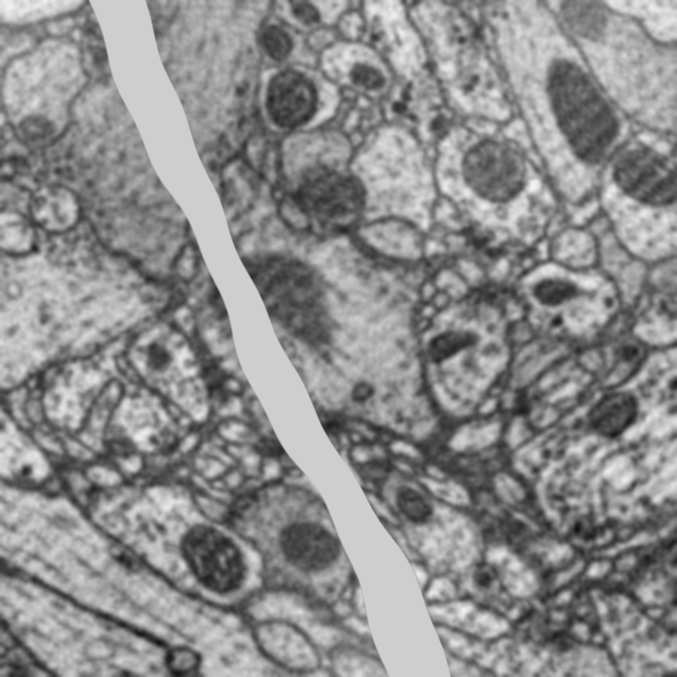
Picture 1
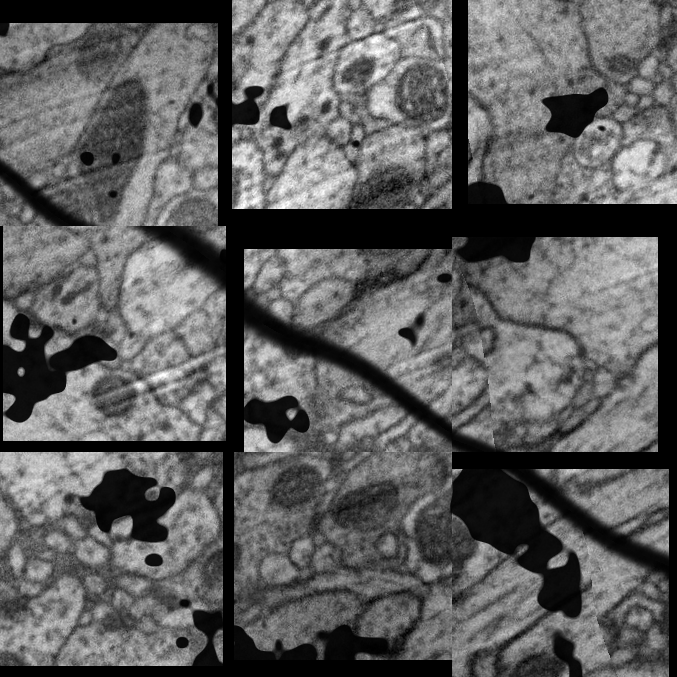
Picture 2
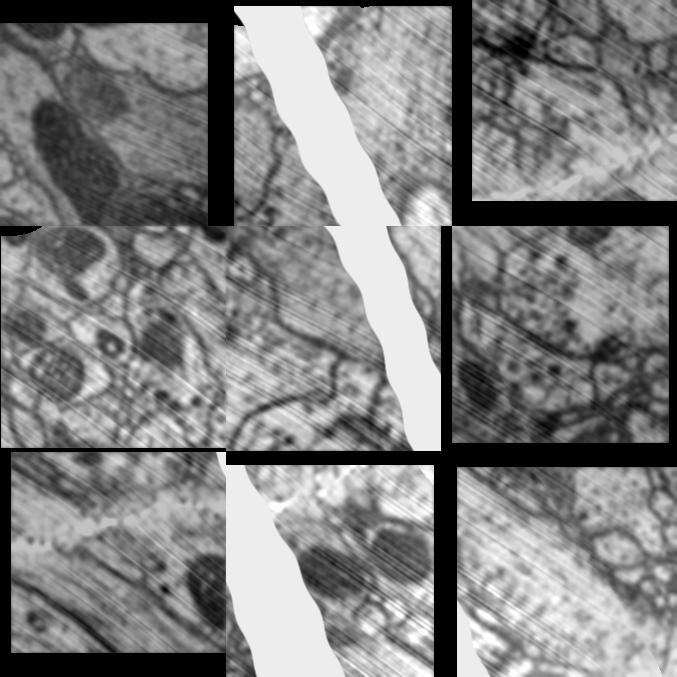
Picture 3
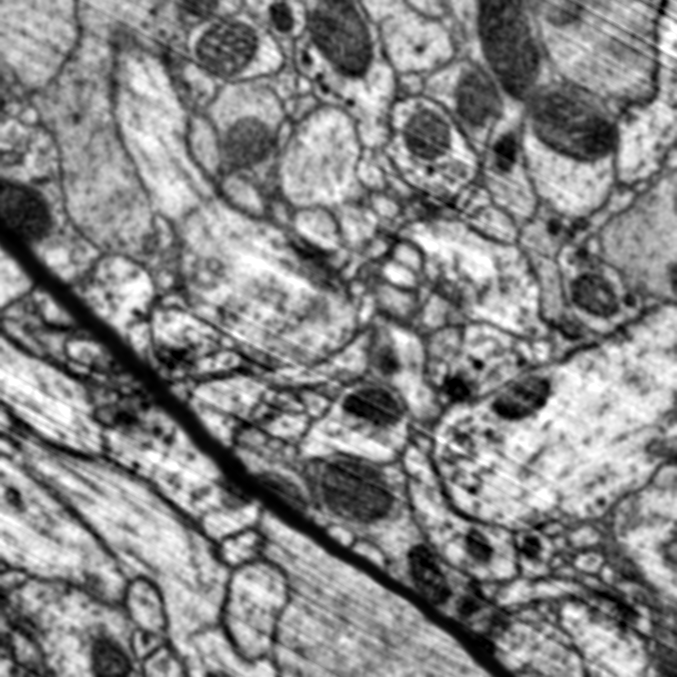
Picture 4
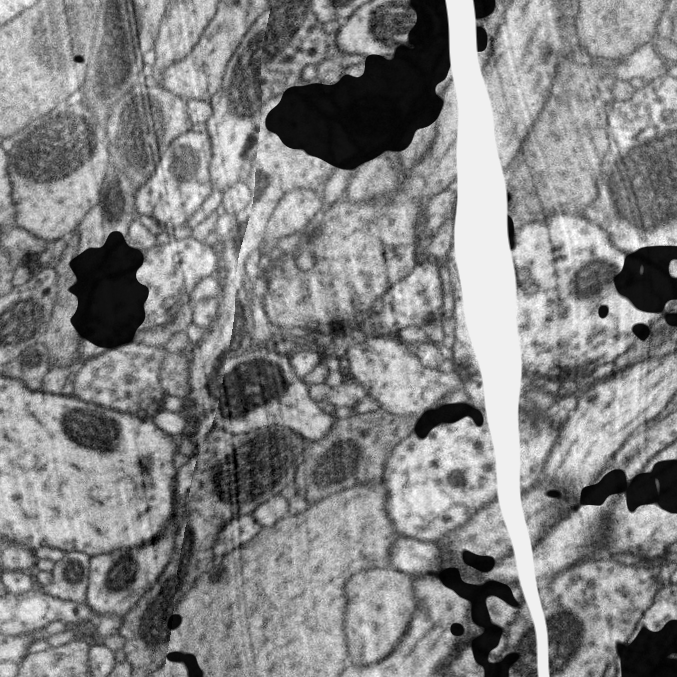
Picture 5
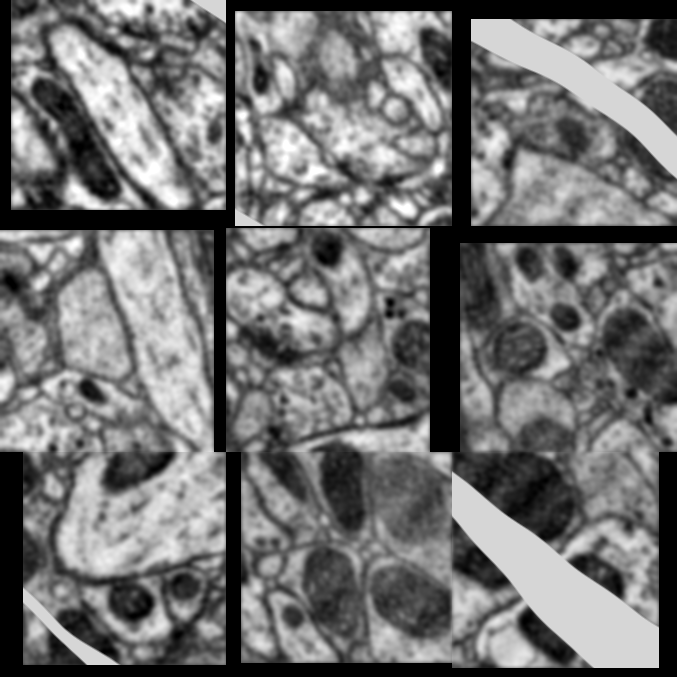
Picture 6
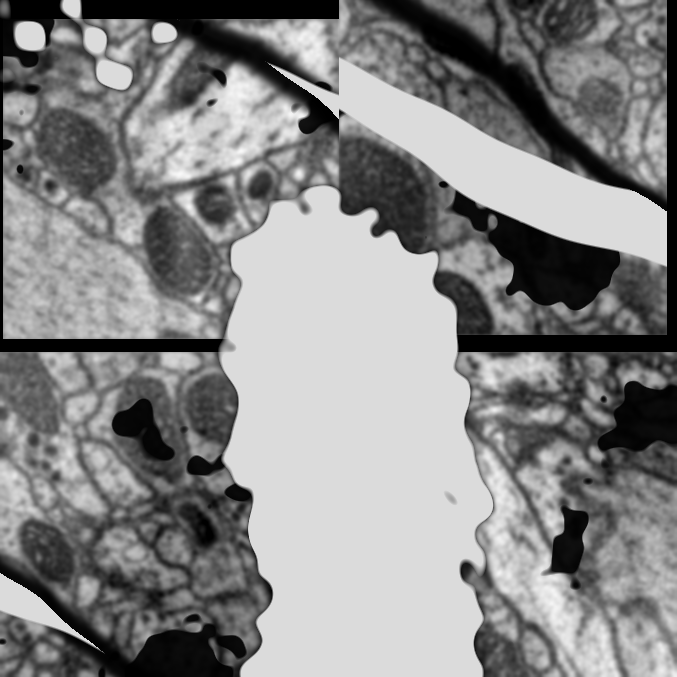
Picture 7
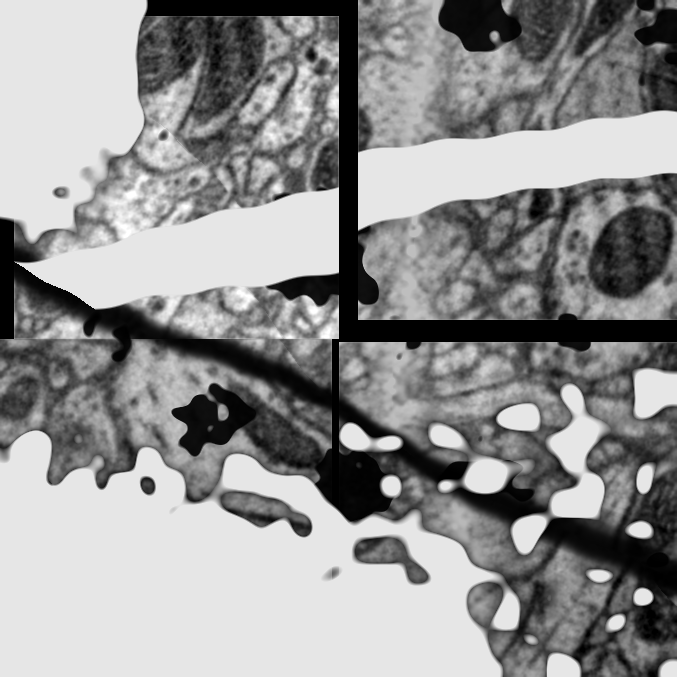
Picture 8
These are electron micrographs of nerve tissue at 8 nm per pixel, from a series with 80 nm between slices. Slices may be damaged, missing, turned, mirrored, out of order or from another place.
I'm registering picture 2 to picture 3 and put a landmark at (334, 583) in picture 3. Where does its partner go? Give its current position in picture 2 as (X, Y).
(361, 518)

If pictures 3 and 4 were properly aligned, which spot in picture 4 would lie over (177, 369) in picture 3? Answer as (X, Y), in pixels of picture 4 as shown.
(353, 57)

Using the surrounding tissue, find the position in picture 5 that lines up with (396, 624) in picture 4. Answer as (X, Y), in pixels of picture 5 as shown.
(223, 623)

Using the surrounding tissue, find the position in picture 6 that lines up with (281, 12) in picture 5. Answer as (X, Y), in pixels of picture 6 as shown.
(624, 336)

